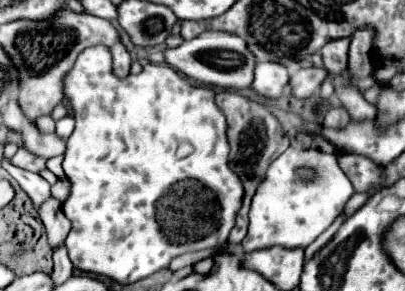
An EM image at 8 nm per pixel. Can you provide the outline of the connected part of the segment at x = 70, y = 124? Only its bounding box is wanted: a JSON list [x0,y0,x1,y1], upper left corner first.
[57,114,75,138]

